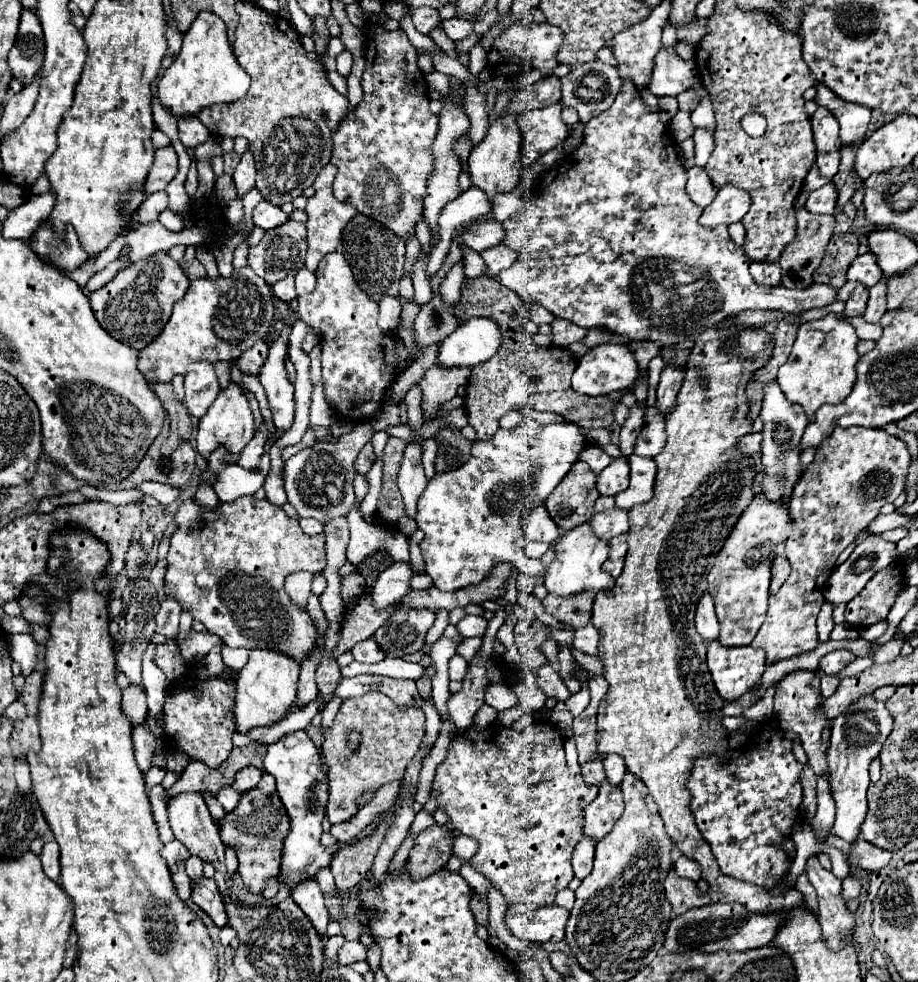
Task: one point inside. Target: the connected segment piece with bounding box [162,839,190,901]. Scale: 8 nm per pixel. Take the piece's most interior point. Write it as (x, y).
(175, 853)

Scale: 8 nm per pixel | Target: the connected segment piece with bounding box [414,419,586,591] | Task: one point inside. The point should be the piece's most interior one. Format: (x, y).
(472, 517)

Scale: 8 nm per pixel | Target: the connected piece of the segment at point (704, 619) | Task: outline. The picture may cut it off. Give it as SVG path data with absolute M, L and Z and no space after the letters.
M704 593L700 597L696 615L694 615L694 623L696 623L696 631L706 641L714 641L718 637L718 619L714 615L714 599L710 597L710 593Z

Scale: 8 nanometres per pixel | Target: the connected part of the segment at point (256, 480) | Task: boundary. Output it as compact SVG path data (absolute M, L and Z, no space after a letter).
M218 445L210 457L206 459L206 465L210 471L214 471L214 491L220 501L234 501L242 495L252 495L264 485L264 475L254 475L252 471L246 471L238 463L228 461L230 453L224 445Z

